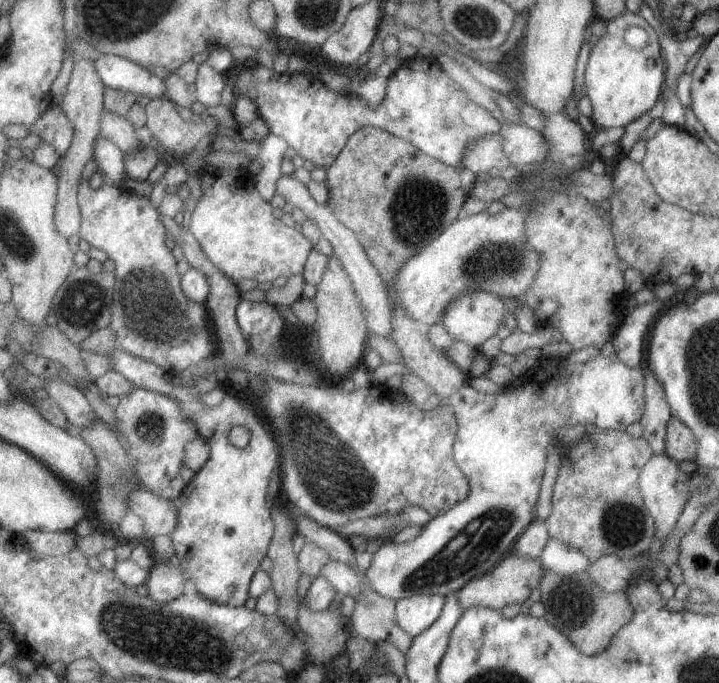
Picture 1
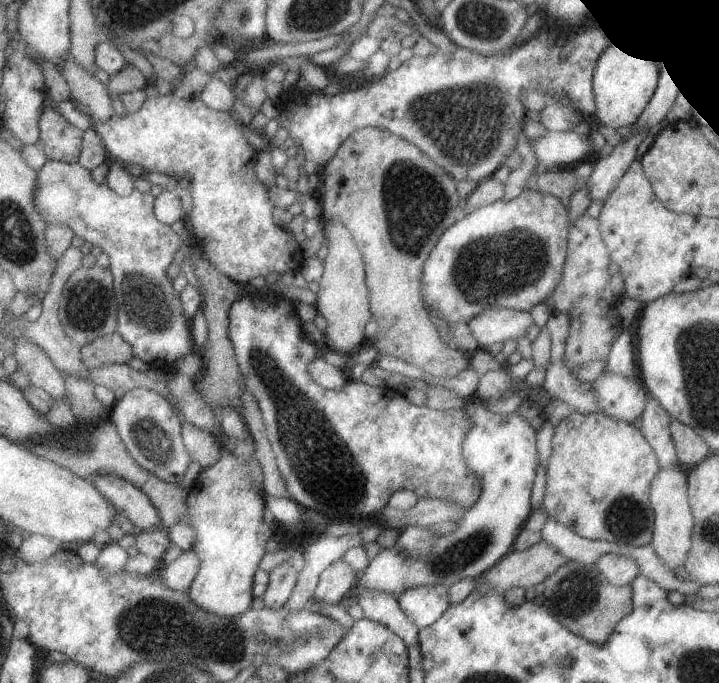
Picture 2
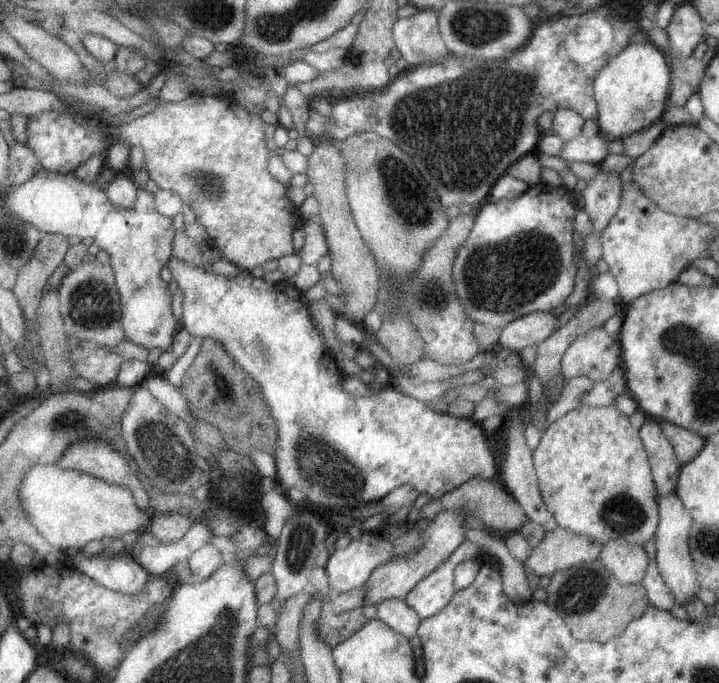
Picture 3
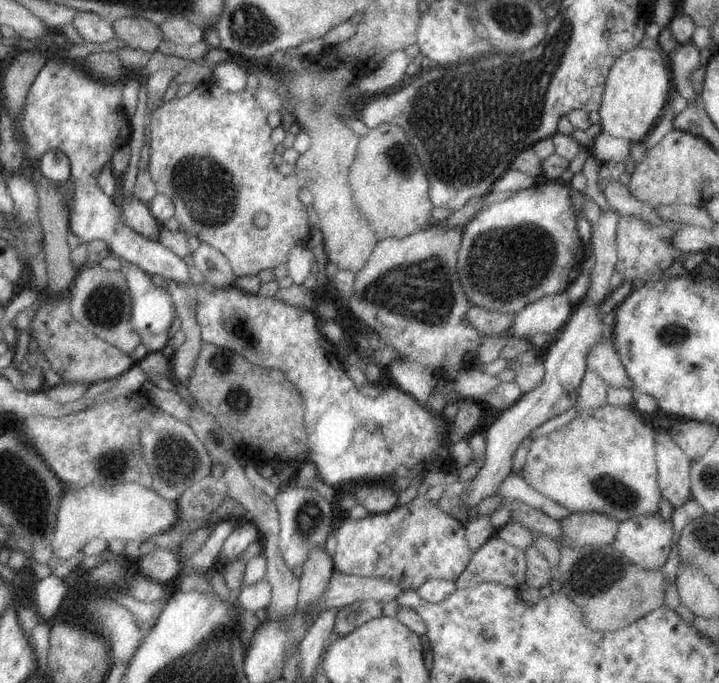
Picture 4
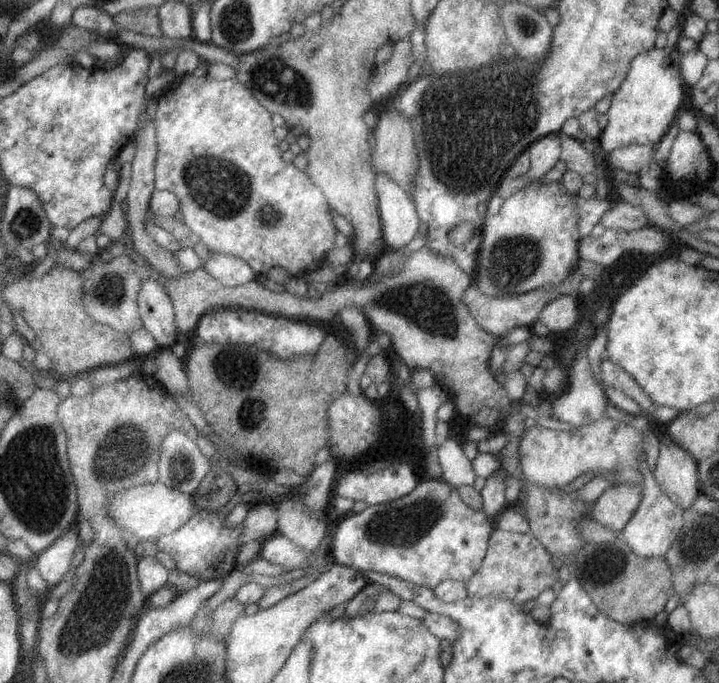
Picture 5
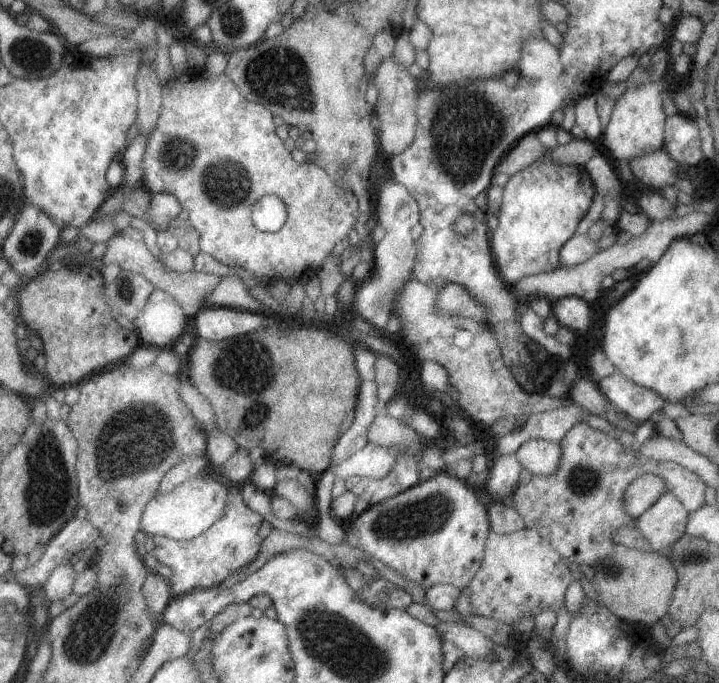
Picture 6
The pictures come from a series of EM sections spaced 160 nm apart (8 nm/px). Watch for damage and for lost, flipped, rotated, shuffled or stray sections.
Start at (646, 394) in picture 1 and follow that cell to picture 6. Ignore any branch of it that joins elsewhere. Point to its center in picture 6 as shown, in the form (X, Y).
(576, 509)

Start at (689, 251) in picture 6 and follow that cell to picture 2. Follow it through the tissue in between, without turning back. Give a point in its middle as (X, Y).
(718, 359)

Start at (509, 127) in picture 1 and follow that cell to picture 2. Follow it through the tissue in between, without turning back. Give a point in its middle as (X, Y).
(557, 149)

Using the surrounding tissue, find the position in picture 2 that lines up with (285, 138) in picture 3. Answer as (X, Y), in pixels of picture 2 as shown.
(285, 140)

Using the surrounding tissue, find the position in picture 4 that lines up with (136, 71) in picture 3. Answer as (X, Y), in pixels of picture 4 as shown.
(136, 68)

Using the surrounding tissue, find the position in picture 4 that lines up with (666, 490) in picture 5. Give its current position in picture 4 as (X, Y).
(666, 494)

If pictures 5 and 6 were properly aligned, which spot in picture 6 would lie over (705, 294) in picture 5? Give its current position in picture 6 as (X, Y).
(712, 291)

